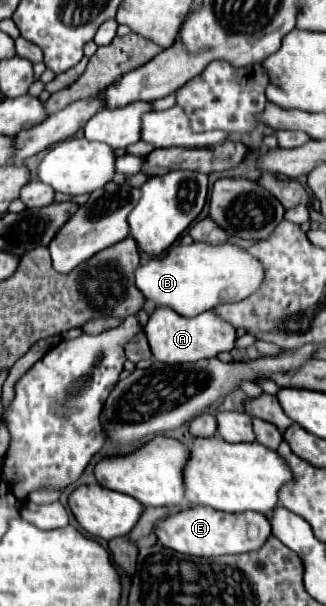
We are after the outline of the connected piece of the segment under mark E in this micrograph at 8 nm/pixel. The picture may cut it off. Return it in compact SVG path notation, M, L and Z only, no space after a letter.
M190 507L170 515L156 527L158 541L174 551L194 557L218 557L218 555L240 555L256 551L272 535L272 525L266 515L260 513L222 513L212 507Z

